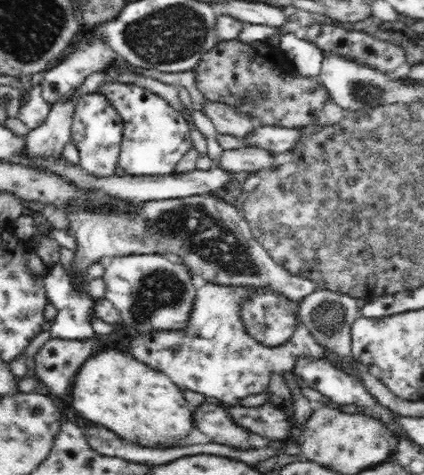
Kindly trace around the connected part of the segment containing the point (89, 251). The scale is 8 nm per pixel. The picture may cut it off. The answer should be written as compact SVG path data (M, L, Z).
M211 194L195 195L178 199L162 201L147 201L150 207L142 211L142 215L134 215L134 219L126 219L126 215L118 215L118 219L110 219L110 215L67 215L70 206L82 205L66 203L64 211L69 221L68 232L76 238L77 249L74 257L74 274L71 276L73 285L86 288L86 268L99 262L102 257L126 256L130 254L158 254L166 255L185 266L188 273L197 279L198 283L208 283L218 286L250 286L270 287L278 294L284 294L288 300L300 301L306 295L317 290L316 282L290 274L288 270L276 264L266 248L258 242L249 222L242 216L240 210Z

